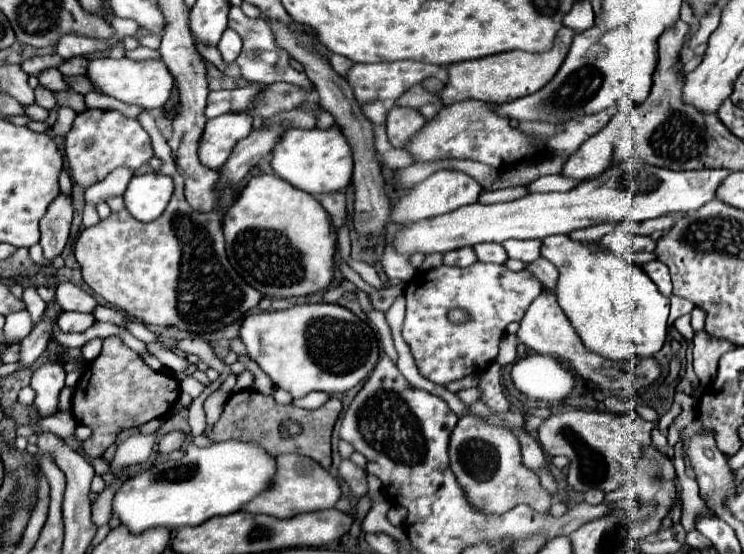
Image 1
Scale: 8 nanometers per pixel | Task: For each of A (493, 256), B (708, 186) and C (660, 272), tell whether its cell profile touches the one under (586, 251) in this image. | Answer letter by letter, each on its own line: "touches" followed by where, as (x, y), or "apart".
A: apart
B: touches (555, 234)
C: touches (654, 282)

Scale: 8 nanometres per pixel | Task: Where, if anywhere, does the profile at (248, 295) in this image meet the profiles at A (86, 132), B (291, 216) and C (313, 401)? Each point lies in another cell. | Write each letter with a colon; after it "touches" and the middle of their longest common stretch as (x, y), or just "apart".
A: touches (149, 135)
B: touches (231, 263)
C: apart

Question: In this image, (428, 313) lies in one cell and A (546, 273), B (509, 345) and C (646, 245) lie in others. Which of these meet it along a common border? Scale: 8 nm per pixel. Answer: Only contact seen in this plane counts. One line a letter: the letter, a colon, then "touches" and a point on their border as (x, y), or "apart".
A: touches (535, 277)
B: touches (498, 346)
C: apart

